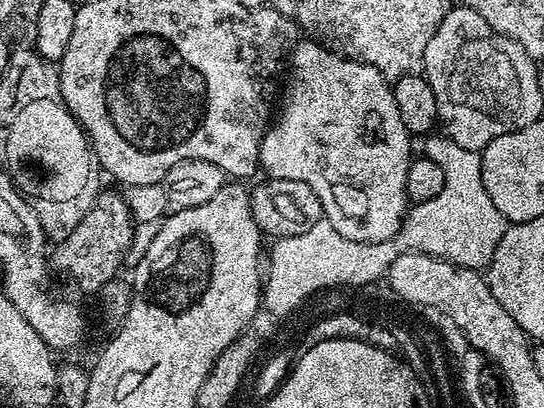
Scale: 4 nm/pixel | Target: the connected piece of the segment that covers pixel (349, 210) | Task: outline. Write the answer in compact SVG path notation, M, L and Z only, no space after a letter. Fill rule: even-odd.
M302 39L290 50L288 76L284 81L284 92L280 97L280 105L281 101L282 110L279 113L277 110L276 120L267 128L265 135L262 136L262 150L258 159L264 173L266 169L265 176L270 179L296 179L300 183L308 183L308 187L312 187L312 191L316 191L316 199L320 199L325 220L329 221L336 231L340 231L340 235L344 235L344 239L352 239L369 245L390 240L397 233L403 216L408 209L406 176L410 170L412 160L412 152L410 153L412 137L404 127L404 119L400 119L400 110L396 107L396 99L394 98L391 82L381 71L368 63L352 57L344 57L342 54L334 52L333 49L325 49L316 41Z

